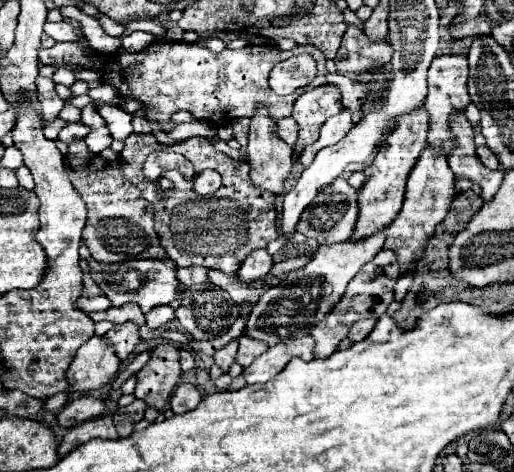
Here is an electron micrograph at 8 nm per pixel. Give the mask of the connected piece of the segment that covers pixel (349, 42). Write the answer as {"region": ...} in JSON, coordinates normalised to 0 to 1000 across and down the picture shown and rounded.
{"region":[[[679,55],[667,72],[652,136],[656,153],[714,153],[749,140],[761,123],[753,89],[722,89],[702,59]]]}

